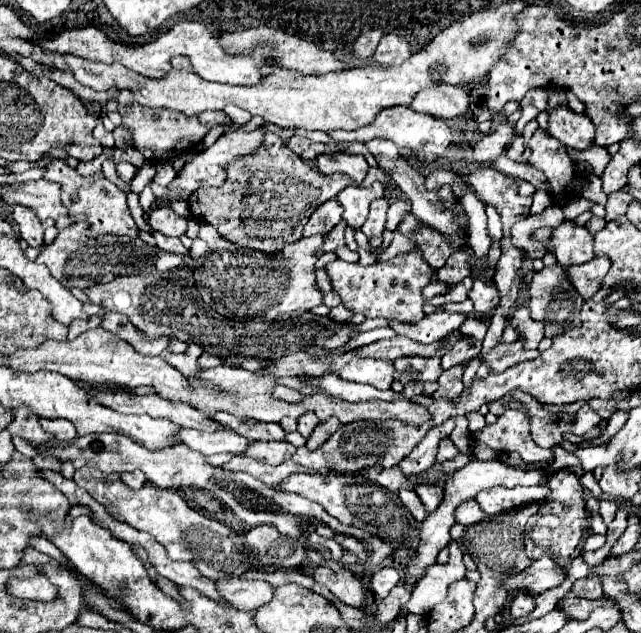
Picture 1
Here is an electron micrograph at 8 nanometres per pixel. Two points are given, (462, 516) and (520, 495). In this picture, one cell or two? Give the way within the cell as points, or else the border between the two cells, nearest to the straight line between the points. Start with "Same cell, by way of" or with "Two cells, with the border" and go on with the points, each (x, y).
Two cells, with the border (474, 499), (477, 502), (477, 505), (480, 505), (480, 508), (487, 515)

